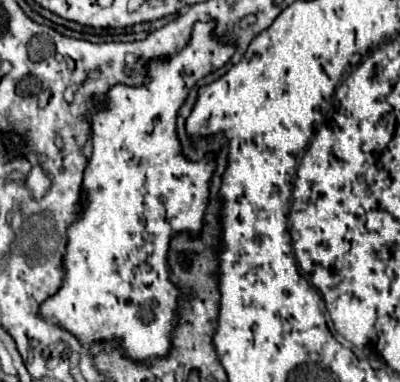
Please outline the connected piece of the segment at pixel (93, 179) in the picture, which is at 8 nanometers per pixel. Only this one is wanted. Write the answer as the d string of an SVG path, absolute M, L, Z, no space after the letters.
M196 22L194 24L194 32L192 32L192 40L190 44L178 52L176 56L170 56L170 60L156 60L150 62L148 70L150 70L150 82L146 86L134 88L134 86L122 86L116 84L114 88L110 88L108 96L106 96L106 106L96 112L92 116L92 148L94 154L90 156L86 174L84 174L84 192L86 192L86 200L84 200L84 214L80 216L80 220L76 220L70 228L68 228L68 250L64 256L64 268L66 268L66 276L64 276L64 284L62 288L56 292L56 296L50 296L42 306L40 306L40 314L42 316L56 316L58 324L62 328L68 328L74 336L80 338L82 344L88 344L92 340L102 340L102 338L118 338L126 356L130 360L146 360L148 356L164 356L164 352L168 352L170 348L170 336L172 336L172 328L176 326L176 298L180 296L178 288L170 282L170 272L168 272L168 264L166 264L166 252L168 252L168 240L178 234L178 232L190 232L192 236L200 234L202 230L202 216L206 210L206 202L208 202L208 186L210 186L210 178L214 172L214 158L206 156L200 162L188 162L182 152L180 152L180 140L176 136L176 114L182 106L182 102L186 100L190 88L196 84L196 80L204 78L208 72L224 66L232 56L232 44L224 44L224 40L214 40L212 38L212 24L204 24L204 22Z

